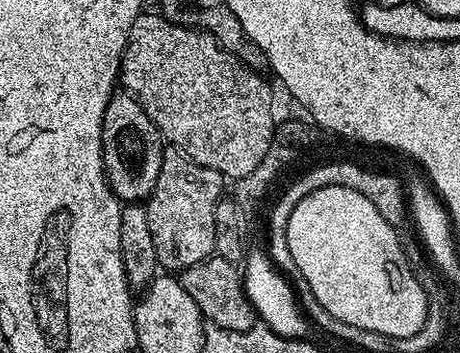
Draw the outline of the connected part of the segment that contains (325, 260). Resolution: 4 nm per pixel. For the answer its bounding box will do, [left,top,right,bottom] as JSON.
[287,185,428,335]

